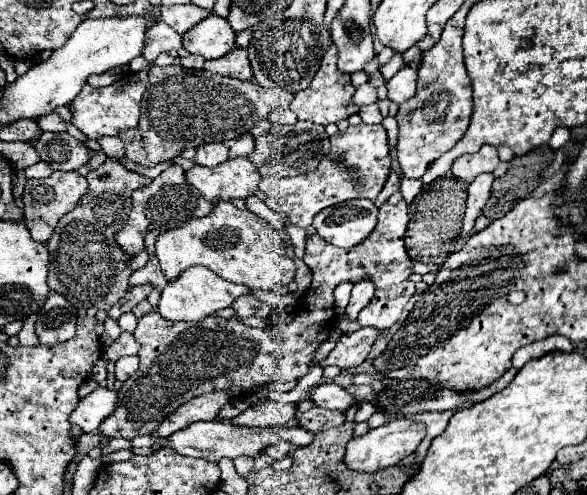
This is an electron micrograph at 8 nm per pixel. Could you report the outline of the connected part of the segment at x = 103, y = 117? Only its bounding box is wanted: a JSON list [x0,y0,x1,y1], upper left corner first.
[71,69,149,139]

